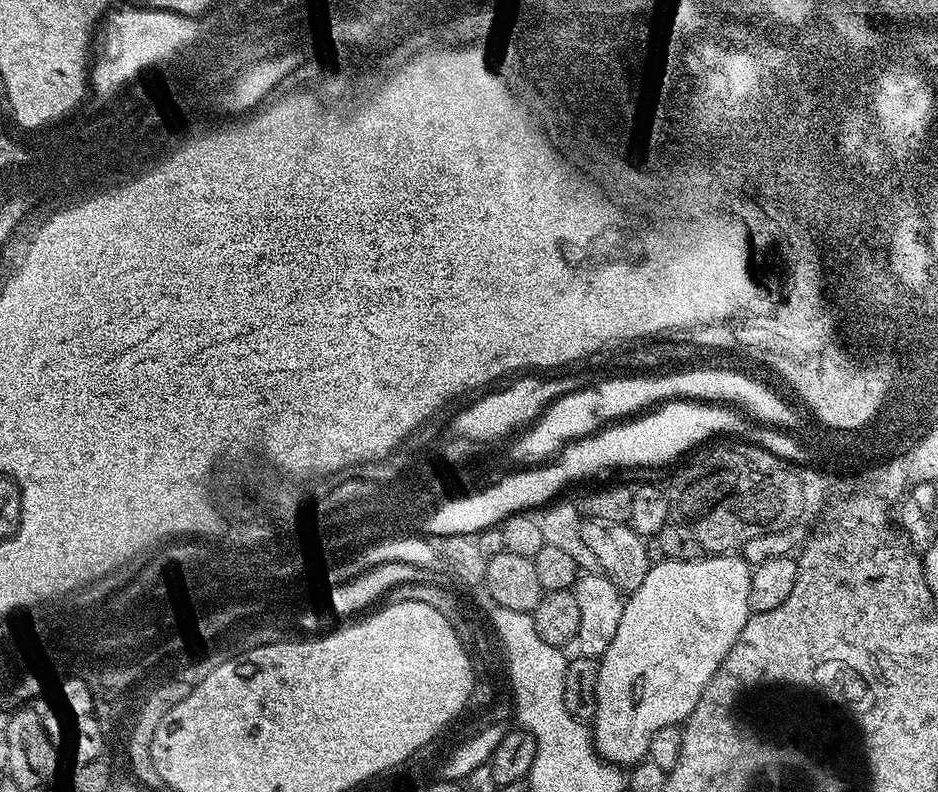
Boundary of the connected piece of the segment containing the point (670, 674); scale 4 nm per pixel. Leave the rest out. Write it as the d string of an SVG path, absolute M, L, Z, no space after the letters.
M705 554L696 560L666 559L649 567L642 586L625 599L614 642L610 642L598 660L600 677L590 731L596 751L605 760L617 766L639 764L647 757L650 738L662 726L680 726L688 719L712 675L746 626L751 577L752 568L740 554Z

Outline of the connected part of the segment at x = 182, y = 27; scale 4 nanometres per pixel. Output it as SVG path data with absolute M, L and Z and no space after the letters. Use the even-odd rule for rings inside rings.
M118 8L111 9L103 19L98 32L100 60L96 74L89 74L89 85L100 88L100 92L116 92L132 72L140 72L144 64L152 64L152 60L160 60L160 56L168 56L172 48L180 48L180 44L188 44L196 36L196 24L192 24L192 15L177 14L153 8Z

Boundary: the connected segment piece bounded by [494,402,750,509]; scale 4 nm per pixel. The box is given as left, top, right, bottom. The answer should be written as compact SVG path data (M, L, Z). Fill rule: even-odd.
M674 402L657 412L644 413L640 424L631 424L628 420L628 428L602 430L602 434L597 434L593 439L585 439L575 447L565 448L556 461L547 464L542 470L534 470L526 478L516 478L518 484L506 484L502 490L498 490L500 498L498 492L494 494L494 502L532 502L532 509L538 508L559 497L559 492L567 484L572 484L583 476L596 476L607 468L652 468L655 464L668 464L713 438L723 437L720 436L723 432L732 432L728 434L735 434L740 438L749 435L750 420L748 416L746 418L740 413L743 411L735 407L712 408L712 412L708 410L709 407L696 406L693 402Z

